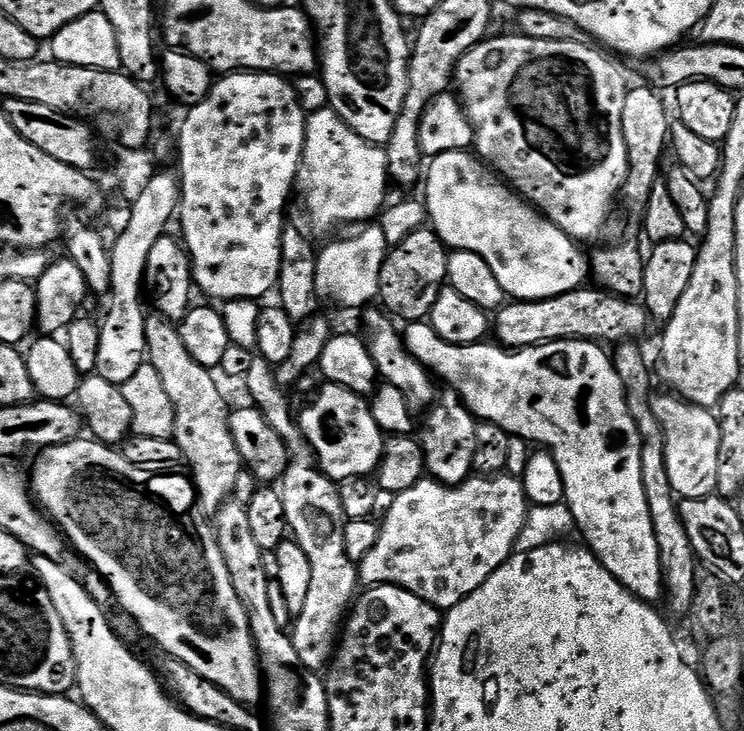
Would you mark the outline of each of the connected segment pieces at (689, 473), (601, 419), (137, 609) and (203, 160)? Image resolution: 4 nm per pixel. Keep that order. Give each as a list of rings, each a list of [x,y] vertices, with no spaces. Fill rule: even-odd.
[[[675,394],[667,395],[653,395],[652,409],[666,438],[666,474],[670,474],[670,486],[676,491],[677,497],[685,500],[707,498],[716,492],[718,486],[718,462],[722,446],[720,422],[713,409],[692,404]]]
[[[412,322],[403,329],[404,346],[408,353],[416,359],[423,368],[427,368],[429,373],[441,376],[445,380],[447,387],[456,392],[464,399],[464,405],[472,411],[477,421],[488,420],[494,426],[502,426],[508,435],[513,438],[521,436],[524,440],[537,440],[537,445],[550,450],[551,456],[557,463],[557,469],[561,472],[564,483],[563,503],[567,504],[572,511],[572,522],[575,531],[584,535],[583,543],[588,551],[592,552],[630,594],[634,594],[639,600],[645,602],[656,602],[656,599],[665,595],[664,579],[662,578],[662,562],[660,561],[660,551],[658,550],[658,538],[654,538],[654,522],[650,522],[650,506],[646,506],[646,489],[642,487],[642,454],[640,453],[640,435],[638,426],[630,414],[630,406],[626,406],[626,390],[622,386],[622,378],[618,378],[613,357],[603,352],[599,343],[590,340],[549,340],[547,344],[536,344],[533,348],[518,348],[509,350],[499,343],[481,342],[470,346],[454,346],[442,338],[432,329],[431,323]]]
[[[77,438],[75,440],[71,440],[69,444],[59,444],[53,448],[45,448],[39,453],[39,455],[37,455],[40,457],[37,458],[36,465],[34,465],[32,468],[32,484],[30,480],[30,488],[34,493],[35,499],[38,501],[39,507],[43,509],[45,513],[47,513],[47,515],[50,517],[51,523],[55,525],[55,527],[59,529],[61,533],[63,533],[63,535],[66,537],[67,543],[71,545],[71,547],[73,544],[73,546],[76,547],[77,550],[80,551],[81,554],[84,555],[85,558],[93,564],[94,567],[96,567],[93,569],[95,569],[99,575],[103,576],[104,579],[107,580],[108,587],[112,590],[115,603],[120,603],[121,606],[124,607],[125,610],[128,611],[134,619],[136,619],[137,626],[140,627],[141,630],[144,631],[145,634],[148,635],[149,638],[152,639],[158,647],[161,648],[161,653],[172,656],[176,660],[186,662],[186,666],[190,666],[190,670],[194,670],[194,674],[202,674],[202,678],[206,678],[206,682],[214,682],[214,686],[218,686],[222,690],[226,690],[226,694],[230,694],[230,698],[234,698],[238,702],[247,704],[249,706],[256,706],[256,703],[258,703],[259,700],[261,703],[262,697],[266,692],[266,685],[262,675],[262,661],[256,651],[256,643],[254,642],[252,631],[250,630],[250,618],[246,618],[246,608],[242,606],[242,602],[238,602],[238,593],[236,593],[234,590],[234,582],[230,582],[230,570],[226,570],[226,558],[222,558],[222,550],[216,541],[216,533],[214,531],[213,525],[210,523],[209,517],[205,514],[205,512],[203,512],[202,509],[200,509],[198,497],[196,494],[196,484],[194,481],[192,481],[191,475],[189,475],[189,473],[184,470],[181,470],[181,472],[176,472],[180,470],[153,470],[150,468],[139,468],[137,464],[128,460],[127,455],[125,455],[123,451],[117,450],[115,447],[109,446],[107,444],[101,444],[100,441],[95,438],[87,438],[88,440],[84,439],[85,438]]]
[[[229,72],[221,75],[219,79],[213,83],[210,94],[202,102],[191,105],[187,109],[188,117],[184,120],[184,125],[180,128],[180,144],[178,140],[178,156],[180,152],[180,170],[178,169],[178,179],[180,185],[180,202],[178,211],[178,222],[180,220],[180,232],[179,235],[182,237],[182,243],[187,251],[189,260],[192,261],[192,278],[197,289],[200,288],[208,296],[213,296],[214,299],[220,300],[216,302],[227,302],[230,300],[252,300],[255,302],[262,301],[264,295],[268,291],[275,289],[280,283],[280,259],[282,258],[282,234],[286,227],[286,219],[284,220],[284,211],[288,208],[288,199],[291,198],[292,192],[294,196],[294,189],[298,184],[298,173],[300,171],[300,159],[304,153],[304,126],[306,123],[306,113],[304,107],[300,104],[300,99],[296,93],[295,83],[289,77],[282,76],[278,72]]]

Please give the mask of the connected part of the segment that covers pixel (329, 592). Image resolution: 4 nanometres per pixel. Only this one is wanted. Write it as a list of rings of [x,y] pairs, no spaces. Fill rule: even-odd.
[[[256,356],[254,358],[254,360],[249,362],[246,370],[246,388],[249,396],[252,398],[251,403],[260,409],[260,412],[267,418],[270,426],[274,427],[274,430],[278,432],[278,436],[286,444],[289,465],[280,479],[280,493],[283,498],[283,505],[292,538],[298,542],[302,550],[305,551],[306,558],[310,561],[310,591],[302,612],[293,621],[294,628],[290,630],[292,645],[298,653],[298,658],[301,659],[302,664],[307,669],[320,672],[331,663],[332,657],[335,655],[343,622],[358,592],[360,584],[359,567],[346,554],[343,527],[346,517],[341,505],[340,491],[337,483],[329,479],[317,466],[318,461],[315,452],[305,438],[304,432],[295,418],[294,410],[292,412],[290,408],[285,394],[287,391],[283,388],[283,385],[277,382],[273,365],[266,361],[264,357]]]

